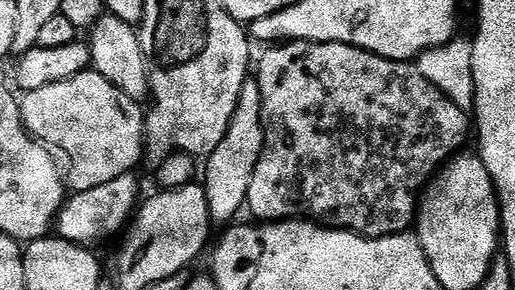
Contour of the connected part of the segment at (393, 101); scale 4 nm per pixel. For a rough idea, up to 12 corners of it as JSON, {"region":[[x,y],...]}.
{"region":[[286,41],[255,65],[247,202],[414,224],[471,117],[416,64]]}

